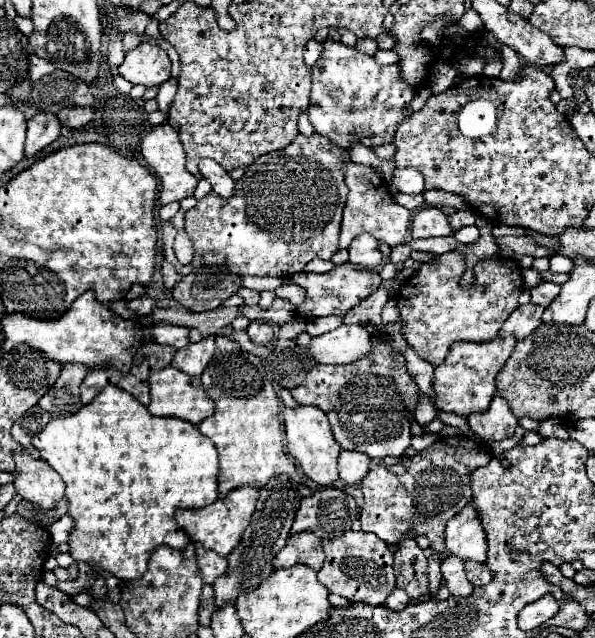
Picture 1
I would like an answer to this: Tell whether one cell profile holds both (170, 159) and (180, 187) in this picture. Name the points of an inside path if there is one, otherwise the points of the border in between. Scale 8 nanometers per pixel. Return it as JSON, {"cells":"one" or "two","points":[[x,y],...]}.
{"cells":"one","points":[[182,186]]}

